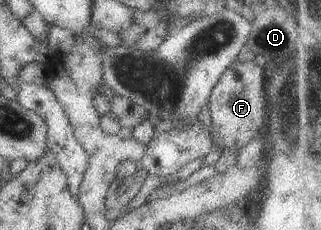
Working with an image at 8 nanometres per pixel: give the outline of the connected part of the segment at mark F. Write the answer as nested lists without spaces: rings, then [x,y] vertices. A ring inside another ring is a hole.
[[[235,61],[223,72],[214,87],[208,105],[213,123],[212,136],[215,136],[214,140],[219,143],[222,152],[229,149],[239,151],[259,130],[263,130],[266,122],[265,92],[269,70],[270,68],[259,67],[253,61]]]

